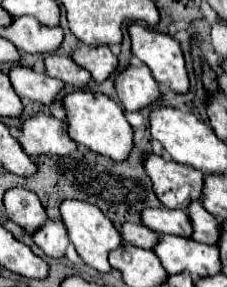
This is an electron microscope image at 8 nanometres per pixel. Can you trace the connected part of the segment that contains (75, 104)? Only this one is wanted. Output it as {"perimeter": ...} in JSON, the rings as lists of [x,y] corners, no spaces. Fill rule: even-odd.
{"perimeter":[[[78,89],[66,93],[62,99],[66,117],[68,117],[68,135],[78,145],[86,149],[106,155],[110,159],[122,161],[132,151],[132,127],[124,117],[124,109],[104,93],[92,93],[86,89]]]}

